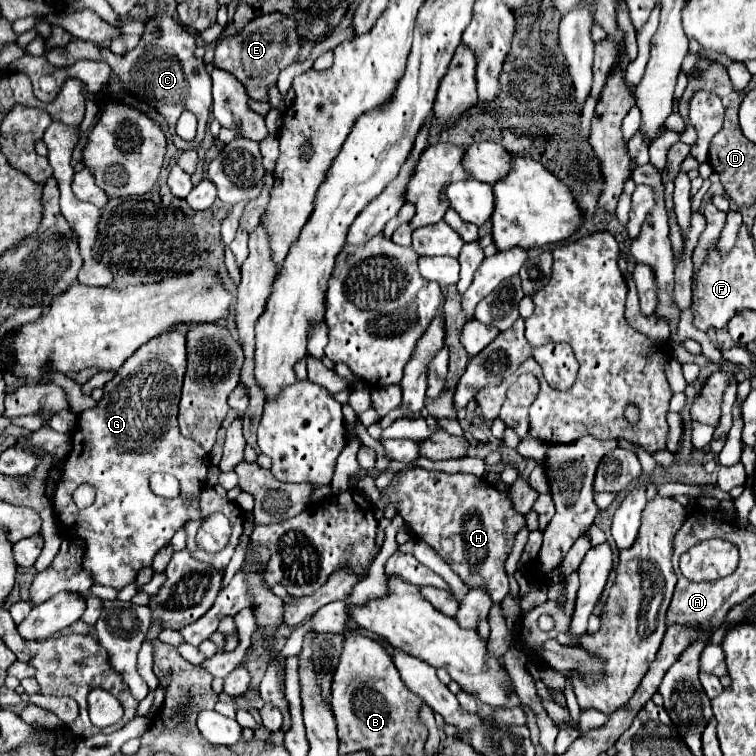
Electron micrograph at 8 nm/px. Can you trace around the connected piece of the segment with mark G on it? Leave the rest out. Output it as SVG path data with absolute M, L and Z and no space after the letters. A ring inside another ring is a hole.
M169 332L169 334L163 334L163 336L157 336L157 338L151 338L149 342L145 342L131 358L125 360L125 364L117 370L117 374L113 376L113 380L109 380L105 386L103 386L103 398L97 402L95 408L89 408L85 412L79 414L79 420L77 420L77 426L75 430L71 432L71 452L67 454L67 458L63 460L61 464L61 474L59 474L59 480L53 488L53 510L55 514L59 516L61 520L61 528L63 528L63 536L65 538L79 538L85 546L85 556L83 556L83 568L87 570L87 574L91 576L93 584L101 584L101 586L113 586L117 590L125 588L127 584L133 584L135 582L135 576L141 568L145 566L151 566L153 562L153 556L171 542L173 534L187 522L187 520L201 520L201 510L199 510L199 494L203 492L205 484L207 484L207 472L209 472L209 454L191 438L185 438L181 432L179 432L179 424L177 424L177 412L179 412L179 398L181 398L181 384L183 384L183 374L185 374L185 364L187 364L187 356L185 356L185 334L183 332ZM153 472L169 472L173 474L179 484L181 484L181 494L177 498L161 498L161 496L155 496L149 488L149 476ZM81 484L89 484L95 488L95 502L89 506L89 508L79 508L75 502L73 502L73 492L81 486Z

